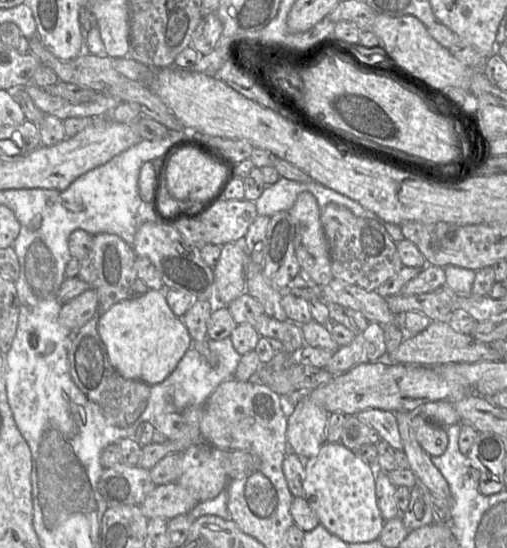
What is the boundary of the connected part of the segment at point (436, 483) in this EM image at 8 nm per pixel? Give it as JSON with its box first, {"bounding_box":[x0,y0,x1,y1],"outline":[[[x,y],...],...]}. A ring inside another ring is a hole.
{"bounding_box":[394,413,451,508],"outline":[[[394,413],[403,443],[403,451],[408,458],[409,469],[417,477],[418,484],[424,489],[428,489],[433,495],[448,501],[451,508],[451,493],[447,481],[432,463],[431,456],[419,445],[414,435],[411,415],[415,413]]]}

